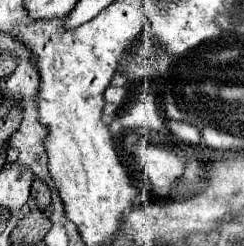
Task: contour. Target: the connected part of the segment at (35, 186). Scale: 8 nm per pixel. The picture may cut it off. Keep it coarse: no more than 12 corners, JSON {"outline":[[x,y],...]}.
{"outline":[[42,181],[32,183],[30,197],[40,211],[50,205],[50,189]]}

